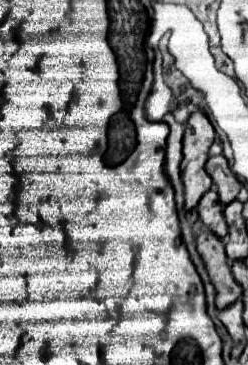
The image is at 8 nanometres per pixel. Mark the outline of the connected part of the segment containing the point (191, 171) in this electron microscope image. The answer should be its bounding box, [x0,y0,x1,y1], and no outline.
[180,111,216,211]

